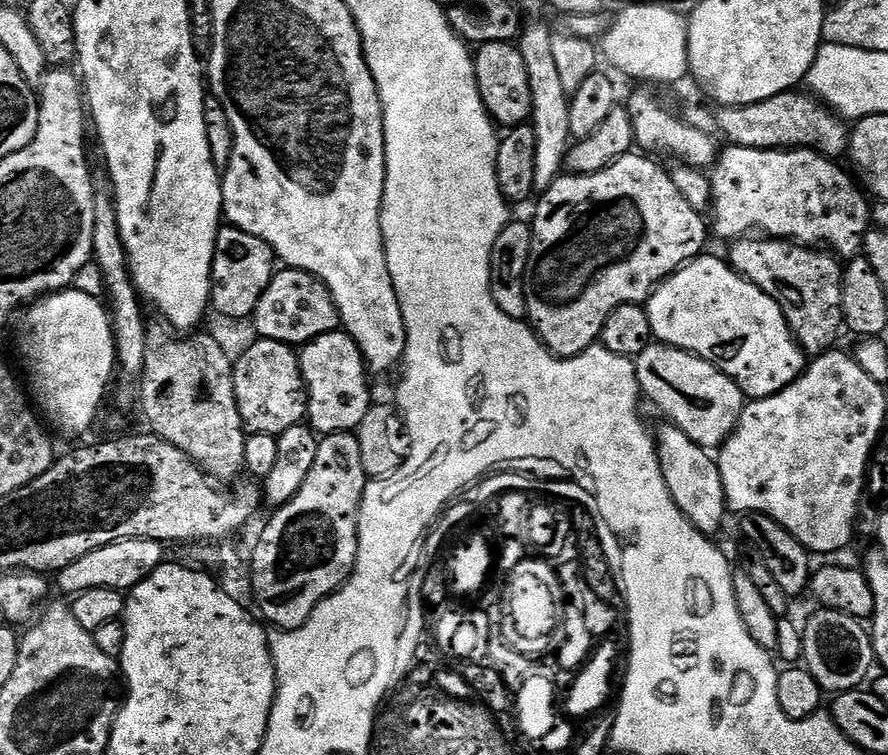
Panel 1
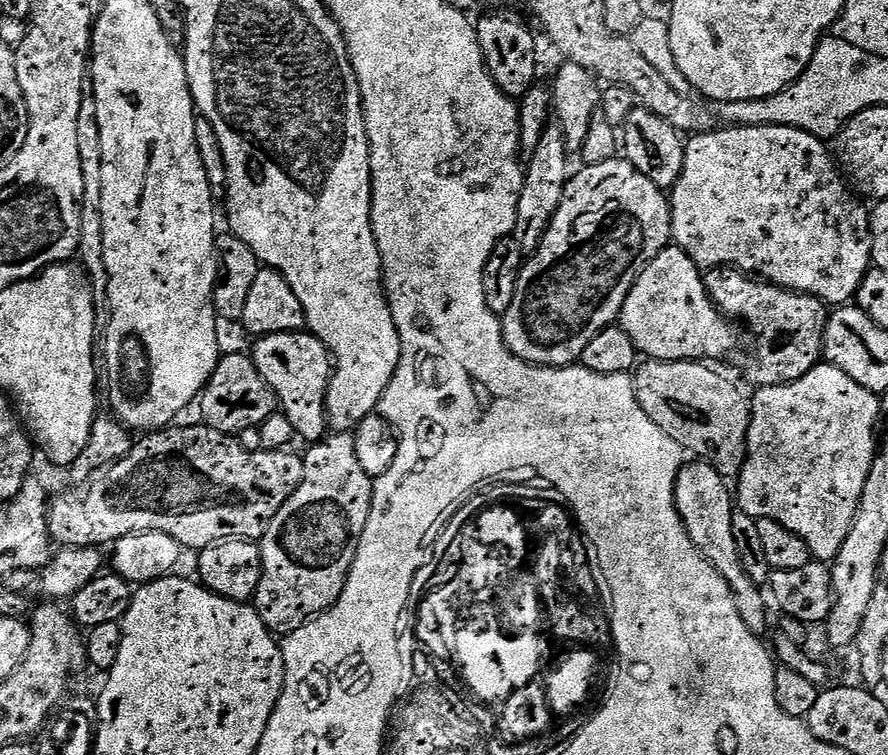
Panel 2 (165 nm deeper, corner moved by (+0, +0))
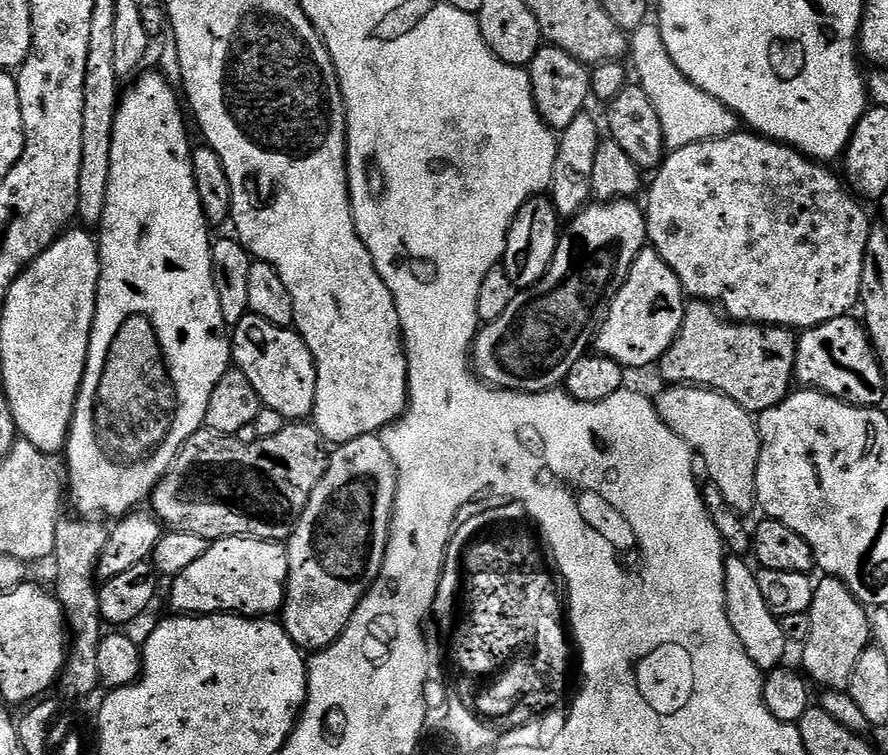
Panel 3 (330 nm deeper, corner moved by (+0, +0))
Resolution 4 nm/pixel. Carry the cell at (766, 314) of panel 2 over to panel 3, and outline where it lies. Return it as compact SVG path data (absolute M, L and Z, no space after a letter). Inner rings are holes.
M692 298L685 303L682 326L666 354L658 361L658 369L665 385L694 384L698 388L713 388L715 392L721 392L726 398L738 402L738 406L746 411L759 414L770 410L770 406L781 404L793 391L797 339L797 333L791 328L737 322L721 314L717 305Z

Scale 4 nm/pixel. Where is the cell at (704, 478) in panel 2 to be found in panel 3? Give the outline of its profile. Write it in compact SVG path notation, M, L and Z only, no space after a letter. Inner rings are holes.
M735 554L724 561L724 593L726 594L726 618L730 618L730 626L734 626L734 634L738 634L738 642L742 642L742 650L750 654L750 662L761 670L781 667L784 651L790 648L786 634L782 634L779 619L766 606L762 599L762 590L758 587L758 578L753 565L747 559Z

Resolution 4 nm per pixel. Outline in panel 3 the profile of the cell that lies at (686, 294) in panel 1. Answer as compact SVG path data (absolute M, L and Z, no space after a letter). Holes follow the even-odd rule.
M645 246L630 266L630 272L618 294L608 305L594 336L599 355L614 358L626 370L648 368L666 354L682 326L686 293L674 270L651 246Z

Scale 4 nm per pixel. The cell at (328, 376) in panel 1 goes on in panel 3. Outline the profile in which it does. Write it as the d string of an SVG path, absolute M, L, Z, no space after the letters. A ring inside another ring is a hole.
M246 314L241 318L237 324L231 329L230 339L232 342L232 364L239 368L242 374L246 374L246 378L250 378L250 386L254 386L254 390L258 394L261 405L269 408L270 410L277 411L278 414L284 416L285 421L288 422L304 422L309 419L312 415L312 408L316 405L316 363L314 358L310 354L310 350L306 346L306 342L301 338L299 332L292 328L279 328L274 326L270 322L266 322L262 318L257 316Z

